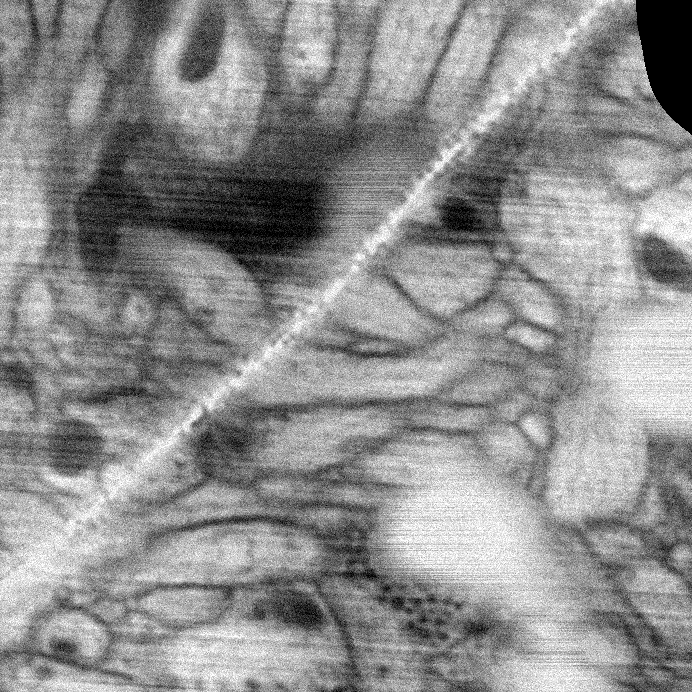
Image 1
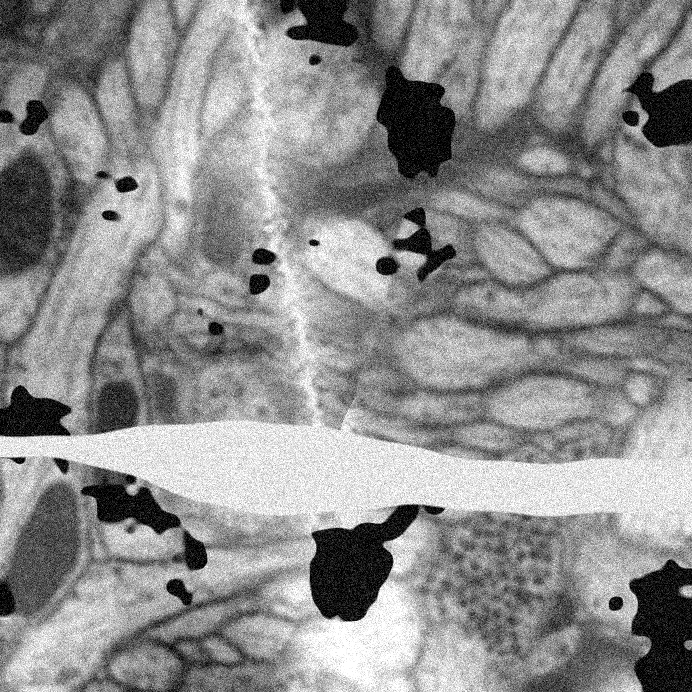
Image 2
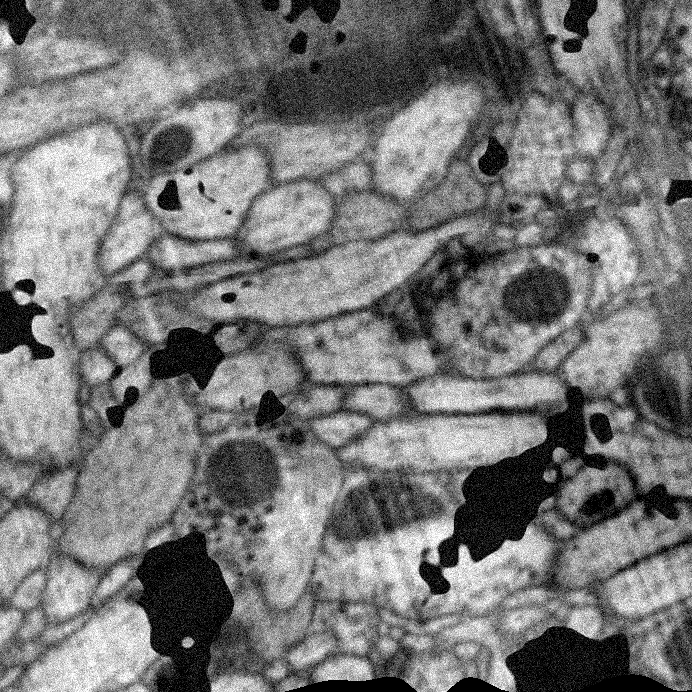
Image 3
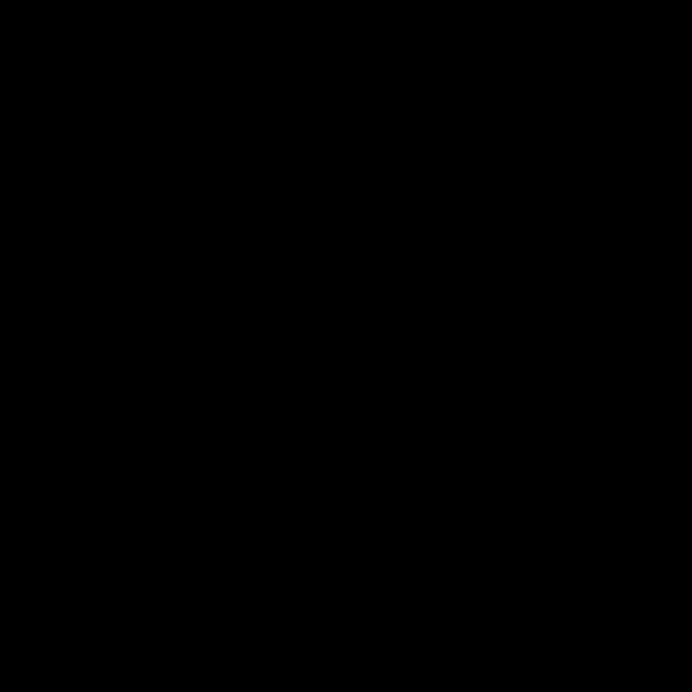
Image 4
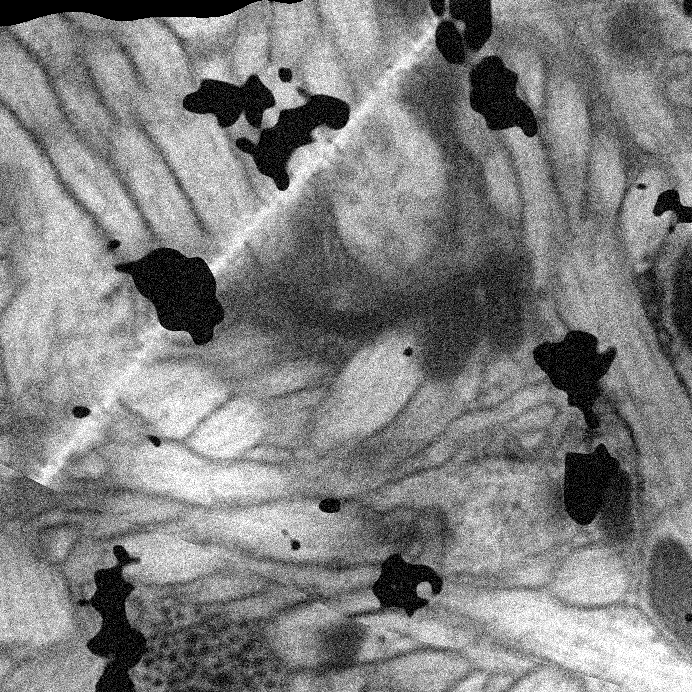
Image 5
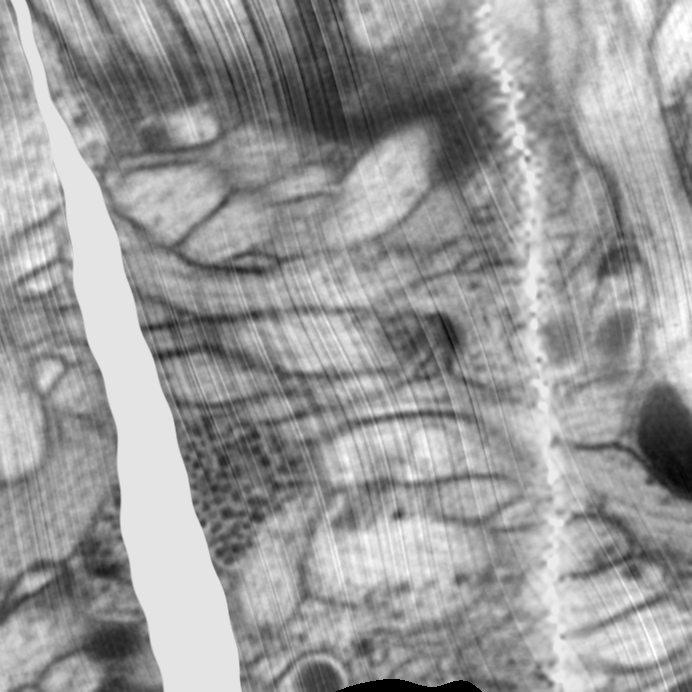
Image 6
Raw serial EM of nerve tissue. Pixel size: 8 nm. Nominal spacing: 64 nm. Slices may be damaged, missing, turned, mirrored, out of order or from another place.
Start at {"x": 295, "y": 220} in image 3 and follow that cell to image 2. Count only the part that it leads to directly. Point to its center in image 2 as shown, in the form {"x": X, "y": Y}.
{"x": 510, "y": 259}

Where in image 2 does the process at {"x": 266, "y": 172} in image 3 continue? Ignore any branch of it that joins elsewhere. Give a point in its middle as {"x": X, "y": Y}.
{"x": 569, "y": 234}

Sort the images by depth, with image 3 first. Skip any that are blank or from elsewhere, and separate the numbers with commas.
3, 1, 6, 5, 2

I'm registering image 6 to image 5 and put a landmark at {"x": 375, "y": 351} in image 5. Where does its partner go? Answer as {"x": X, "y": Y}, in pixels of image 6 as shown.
{"x": 378, "y": 160}

